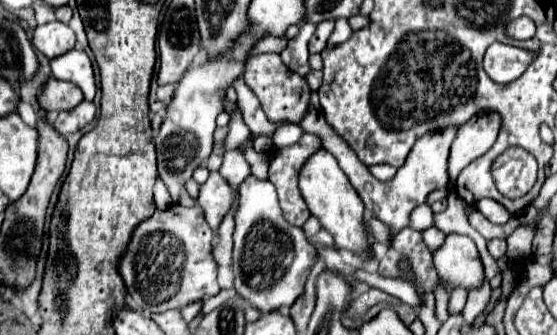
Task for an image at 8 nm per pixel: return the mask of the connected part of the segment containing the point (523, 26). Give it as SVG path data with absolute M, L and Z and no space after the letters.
M529 18L513 20L513 22L507 26L509 36L515 36L515 38L519 38L519 40L531 38L531 36L533 36L533 30L535 30L535 24L533 24Z

